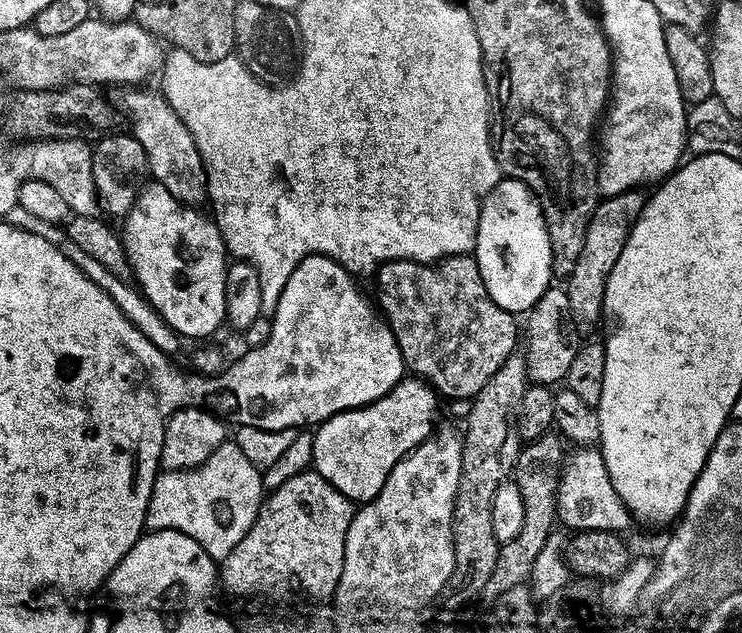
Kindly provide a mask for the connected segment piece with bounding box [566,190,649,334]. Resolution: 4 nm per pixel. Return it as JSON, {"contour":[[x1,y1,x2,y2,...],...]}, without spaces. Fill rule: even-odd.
{"contour":[[633,190,601,199,598,210,590,222,590,230,586,230,586,247,582,250,582,258,578,266,574,266,574,274,566,280,570,314,581,333,587,334,591,328,601,327,606,286,610,286,610,274,614,274,614,266,618,266,618,258,622,258,622,250,626,250,626,242,630,242,630,234,648,205,649,197,644,195,643,191]]}

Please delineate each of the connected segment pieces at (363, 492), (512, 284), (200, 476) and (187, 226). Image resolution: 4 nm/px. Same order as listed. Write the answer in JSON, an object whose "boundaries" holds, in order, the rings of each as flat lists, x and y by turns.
{"boundaries":[[[405,378,381,400,330,418,314,432,312,463,316,475,330,482,330,486,334,486,334,490,352,501,353,505,369,504,371,500,378,498,378,494,382,494,382,486,386,486,394,466,398,466,398,462,402,462,402,458,409,456,418,446,433,439,432,431,435,430,436,419,440,416,440,404,441,397,431,385,419,378]],[[501,179,480,207,474,257,485,279,490,298,513,314,527,314,553,287,552,247,544,211,536,196,522,182]],[[226,442,202,466,185,472,161,471,160,476,156,479,154,494,150,498,146,528,148,532,186,534,190,538,194,538,194,542,198,542,198,546,202,546,202,550,206,550,206,554,210,554,212,560,222,562,226,558,230,558,230,554,234,554,238,542,242,542,242,538,246,538,246,534,250,534,265,499,263,471,257,469,254,463,246,458,236,442]],[[148,182,141,187,136,198,136,205,132,213,126,217,122,239,132,265,135,283,140,292,151,304,161,321,169,324,180,336,189,336,196,342,204,342,221,327,225,327,226,314,226,274,230,257,228,247,224,244,224,236,220,232,220,225,215,219,206,217,195,207,183,204,166,186,155,182]]]}

